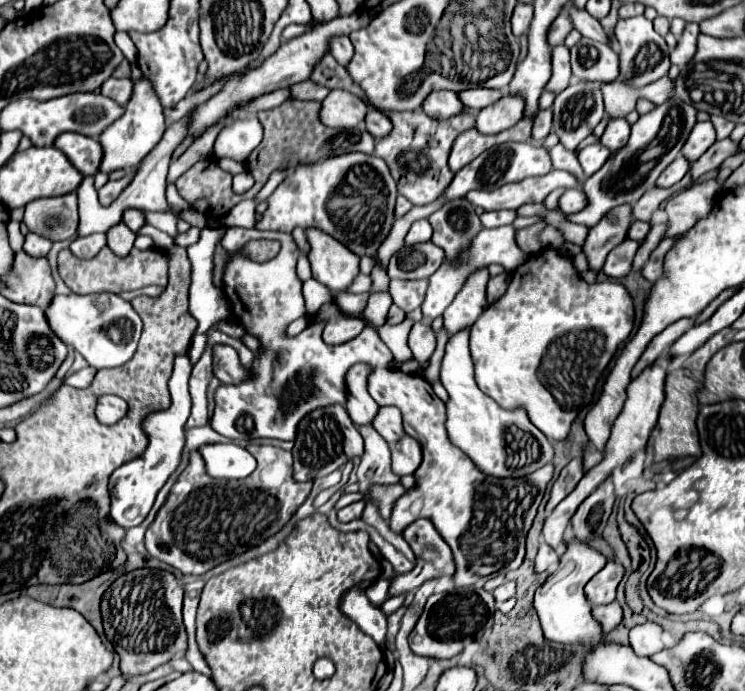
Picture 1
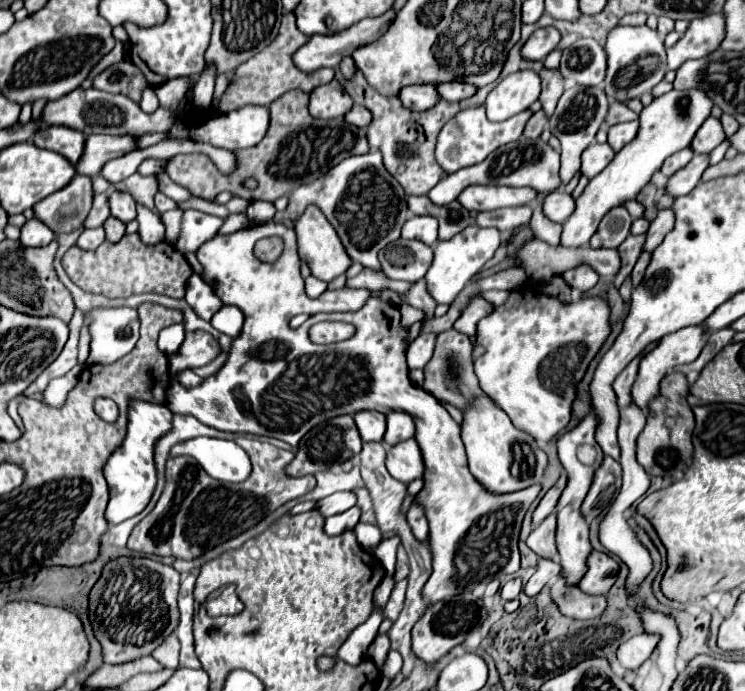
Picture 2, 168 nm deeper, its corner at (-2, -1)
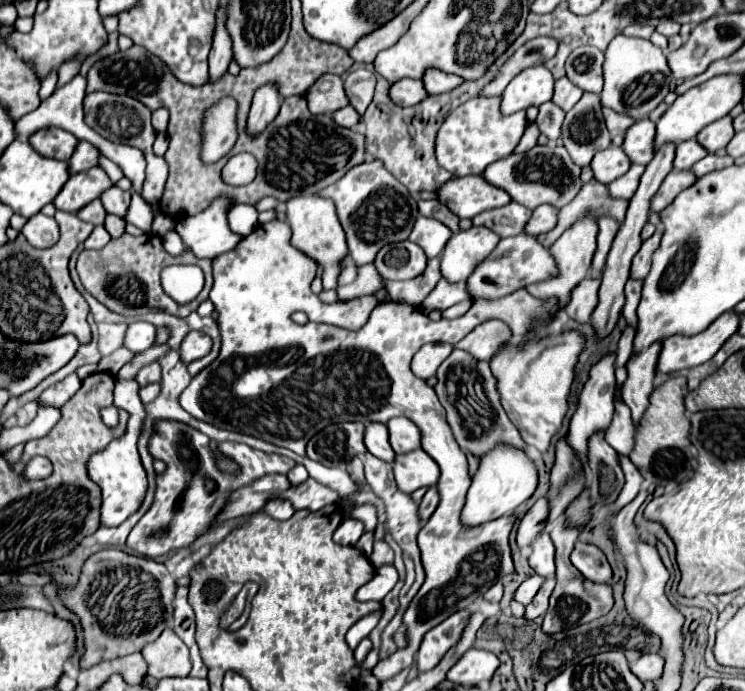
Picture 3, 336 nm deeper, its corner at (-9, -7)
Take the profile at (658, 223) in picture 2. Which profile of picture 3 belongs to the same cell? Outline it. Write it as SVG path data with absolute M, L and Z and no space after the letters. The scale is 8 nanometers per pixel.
M662 226L656 228L656 232L642 242L640 252L636 252L634 260L632 260L632 268L630 268L630 278L632 280L644 280L648 276L650 270L650 262L652 262L652 254L654 250L660 246L660 238L662 238Z

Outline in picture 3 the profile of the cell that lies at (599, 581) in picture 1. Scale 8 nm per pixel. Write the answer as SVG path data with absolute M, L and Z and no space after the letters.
M576 542L574 550L570 554L570 562L574 568L580 570L580 574L592 582L610 582L612 580L612 570L602 554L600 548L584 542Z

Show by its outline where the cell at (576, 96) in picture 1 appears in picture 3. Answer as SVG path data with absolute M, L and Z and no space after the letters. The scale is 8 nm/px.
M584 94L580 102L566 112L562 126L562 140L578 166L588 166L596 152L612 144L610 132L602 118L602 104L598 94Z

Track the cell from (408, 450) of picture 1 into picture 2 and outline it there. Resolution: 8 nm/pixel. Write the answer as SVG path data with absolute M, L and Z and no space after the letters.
M415 438L403 440L391 448L387 448L387 470L393 478L409 484L415 478L423 476L423 458L419 452L419 444Z

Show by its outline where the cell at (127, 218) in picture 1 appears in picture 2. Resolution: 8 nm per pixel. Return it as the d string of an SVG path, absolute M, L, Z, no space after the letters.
M111 192L109 194L109 208L111 208L111 214L115 218L119 218L121 222L131 222L137 218L137 206L135 206L135 200L125 194L125 192Z

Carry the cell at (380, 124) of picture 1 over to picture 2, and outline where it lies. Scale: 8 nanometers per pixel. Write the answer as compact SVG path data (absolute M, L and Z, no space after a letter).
M353 106L349 112L347 112L347 122L349 124L355 124L355 126L359 126L359 128L367 128L369 124L371 124L371 112L367 110L367 108L363 108L363 106Z

